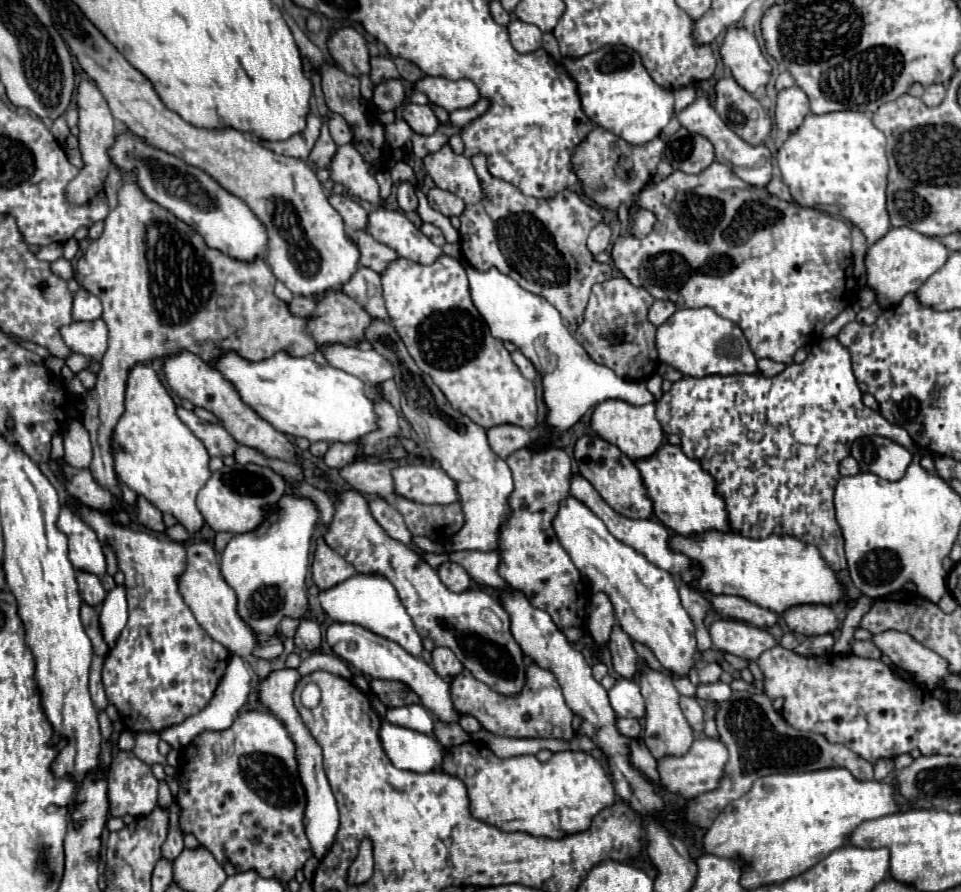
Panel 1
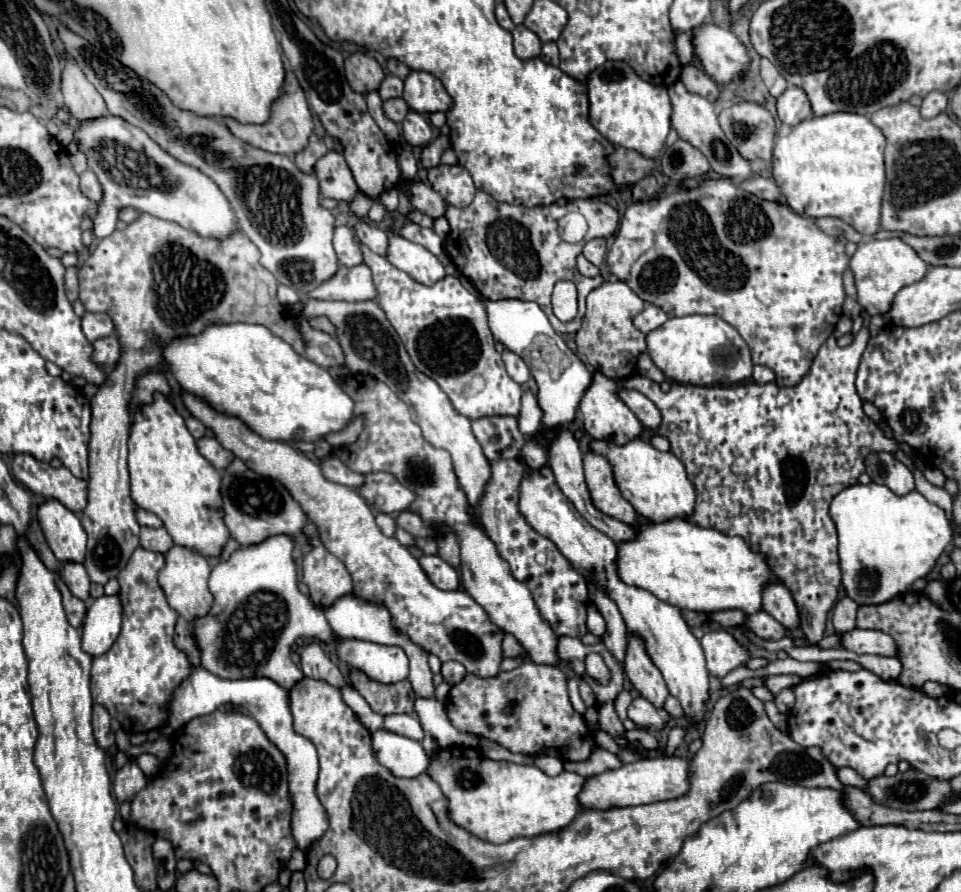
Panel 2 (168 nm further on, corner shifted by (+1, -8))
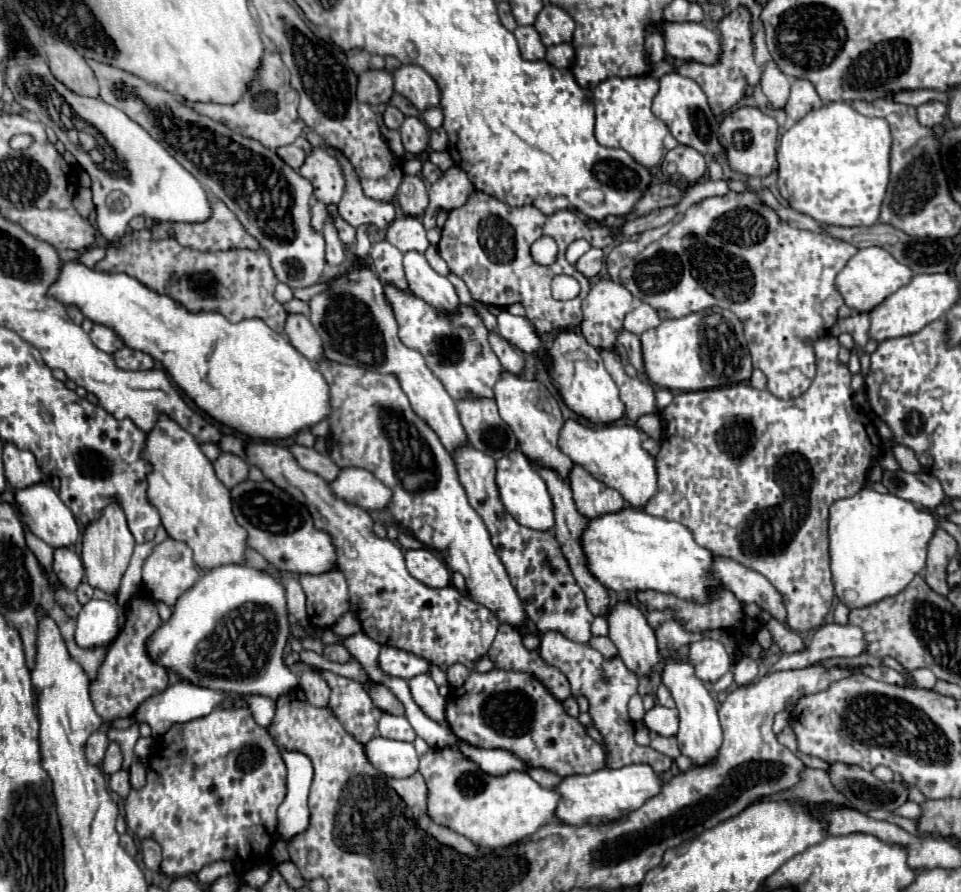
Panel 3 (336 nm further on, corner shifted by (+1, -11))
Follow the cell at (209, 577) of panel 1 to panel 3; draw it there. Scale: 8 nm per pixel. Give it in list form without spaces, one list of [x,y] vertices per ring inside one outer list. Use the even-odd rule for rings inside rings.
[[[166,537],[162,543],[154,545],[152,553],[148,555],[142,567],[142,581],[144,581],[146,593],[156,601],[166,603],[168,607],[174,607],[182,591],[192,587],[196,579],[198,579],[198,567],[192,561],[192,549],[184,541],[176,541],[172,537]]]

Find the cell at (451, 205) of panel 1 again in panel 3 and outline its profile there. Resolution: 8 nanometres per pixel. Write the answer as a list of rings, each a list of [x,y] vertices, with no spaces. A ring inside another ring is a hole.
[[[404,175],[398,187],[396,199],[400,203],[400,209],[406,215],[420,217],[424,209],[428,207],[428,191],[426,191],[424,181],[418,175]]]

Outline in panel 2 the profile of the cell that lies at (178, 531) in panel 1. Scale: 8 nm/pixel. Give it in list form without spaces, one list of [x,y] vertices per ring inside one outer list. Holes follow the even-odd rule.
[[[142,526],[140,530],[140,538],[142,538],[142,546],[154,552],[168,552],[174,546],[172,536],[168,534],[166,528],[150,528],[150,526]]]

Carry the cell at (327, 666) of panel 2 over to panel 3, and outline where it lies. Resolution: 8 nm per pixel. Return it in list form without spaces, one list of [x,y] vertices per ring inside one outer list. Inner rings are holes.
[[[304,671],[300,681],[298,681],[300,689],[306,693],[306,699],[310,705],[314,707],[328,707],[328,695],[330,695],[330,687],[328,683],[318,675],[318,671]]]

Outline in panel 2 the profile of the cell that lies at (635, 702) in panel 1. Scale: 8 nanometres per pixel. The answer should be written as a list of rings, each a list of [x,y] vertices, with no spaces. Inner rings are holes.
[[[636,698],[632,700],[632,704],[628,706],[628,718],[640,726],[640,728],[648,728],[648,730],[660,730],[666,726],[666,722],[670,720],[670,716],[664,710],[656,710],[646,698]]]

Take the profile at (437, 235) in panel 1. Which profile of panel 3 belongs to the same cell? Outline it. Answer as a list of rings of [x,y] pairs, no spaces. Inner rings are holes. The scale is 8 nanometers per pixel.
[[[402,217],[394,219],[386,231],[386,241],[392,243],[402,253],[418,251],[424,253],[430,245],[426,239],[426,229],[416,217]]]

